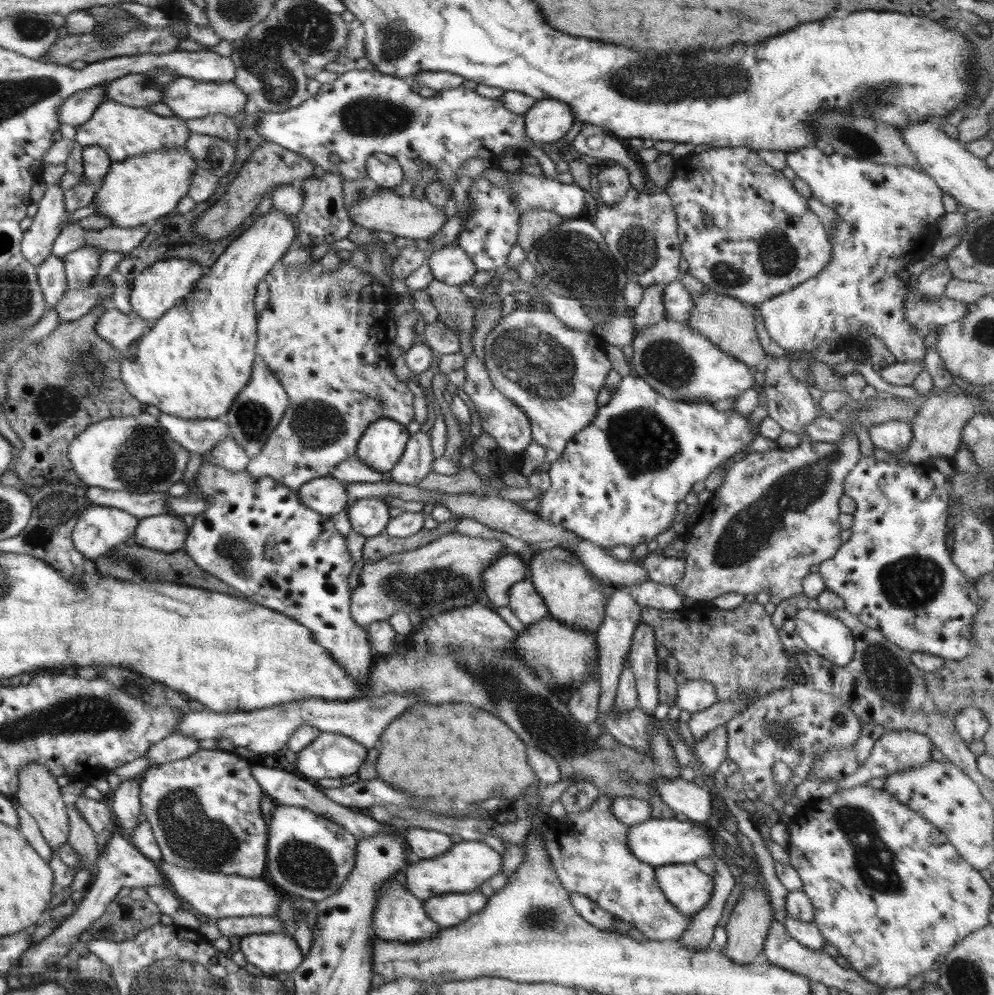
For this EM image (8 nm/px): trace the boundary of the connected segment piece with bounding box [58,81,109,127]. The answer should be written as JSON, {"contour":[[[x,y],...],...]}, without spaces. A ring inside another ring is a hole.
{"contour":[[[102,82],[96,87],[88,88],[85,91],[78,91],[69,96],[60,108],[62,124],[70,124],[77,127],[84,121],[87,121],[94,111],[103,103],[105,98],[105,86],[109,83]]]}

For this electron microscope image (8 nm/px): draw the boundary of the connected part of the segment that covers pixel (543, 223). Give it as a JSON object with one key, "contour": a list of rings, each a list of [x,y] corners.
{"contour":[[[528,210],[519,216],[520,227],[517,244],[528,252],[550,228],[558,226],[564,217],[548,210]]]}

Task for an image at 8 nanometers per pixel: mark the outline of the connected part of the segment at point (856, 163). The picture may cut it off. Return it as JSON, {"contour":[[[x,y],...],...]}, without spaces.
{"contour":[[[815,145],[811,147],[802,147],[801,150],[793,151],[788,155],[788,164],[790,168],[797,173],[808,183],[812,190],[814,198],[820,201],[823,205],[832,208],[836,214],[836,227],[832,228],[832,233],[829,236],[832,241],[832,259],[826,269],[820,272],[816,277],[806,280],[806,282],[798,285],[796,288],[790,289],[788,292],[783,292],[778,296],[766,299],[763,303],[758,305],[758,310],[763,318],[764,328],[768,332],[770,338],[776,342],[781,348],[789,352],[805,352],[810,353],[812,350],[820,350],[823,340],[830,340],[836,343],[836,348],[845,349],[846,346],[854,344],[856,340],[860,340],[860,334],[869,332],[876,338],[882,340],[886,348],[892,353],[896,362],[906,362],[908,360],[923,360],[925,355],[925,346],[923,339],[914,331],[910,321],[905,319],[903,313],[903,306],[907,297],[908,282],[900,279],[900,274],[907,270],[908,265],[912,261],[922,260],[928,258],[932,253],[932,247],[936,243],[939,236],[939,219],[946,214],[944,205],[942,205],[942,198],[944,190],[942,190],[936,181],[926,172],[918,172],[909,166],[892,166],[890,164],[878,164],[871,160],[858,160],[853,156],[846,156],[840,153],[832,153],[826,155],[820,151]]]}

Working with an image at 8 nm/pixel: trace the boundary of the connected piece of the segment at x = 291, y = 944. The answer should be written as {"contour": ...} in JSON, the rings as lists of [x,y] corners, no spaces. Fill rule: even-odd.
{"contour":[[[269,932],[262,934],[251,934],[239,939],[240,948],[246,961],[256,965],[265,974],[276,976],[279,972],[292,973],[302,964],[302,950],[291,935],[284,932]]]}

